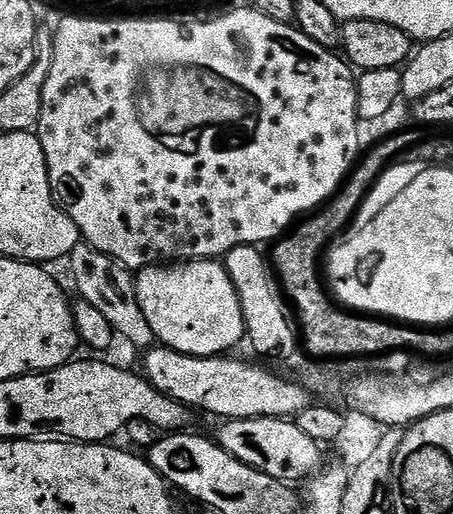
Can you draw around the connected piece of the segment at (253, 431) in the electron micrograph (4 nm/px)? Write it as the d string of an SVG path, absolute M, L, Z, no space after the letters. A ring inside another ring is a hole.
M268 416L267 418L226 420L220 426L222 428L215 433L215 439L224 452L276 480L305 482L320 472L323 467L322 445L307 438L307 434L303 434L303 430L299 430L299 426L292 419Z

